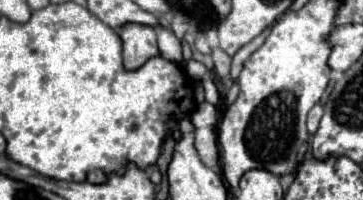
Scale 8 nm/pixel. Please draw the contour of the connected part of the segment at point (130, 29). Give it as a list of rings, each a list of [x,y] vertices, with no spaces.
[[[126,24],[120,28],[122,38],[122,58],[126,70],[138,70],[148,62],[148,58],[158,56],[158,44],[156,44],[156,30],[136,24]]]

